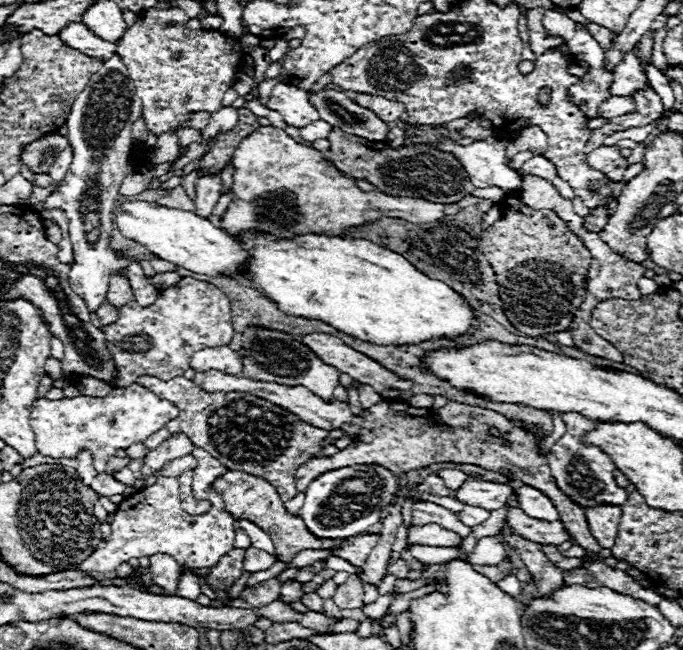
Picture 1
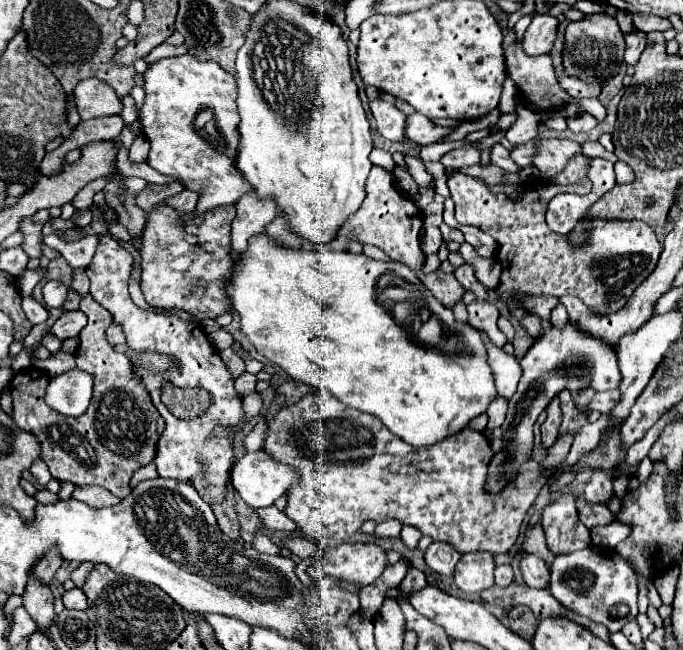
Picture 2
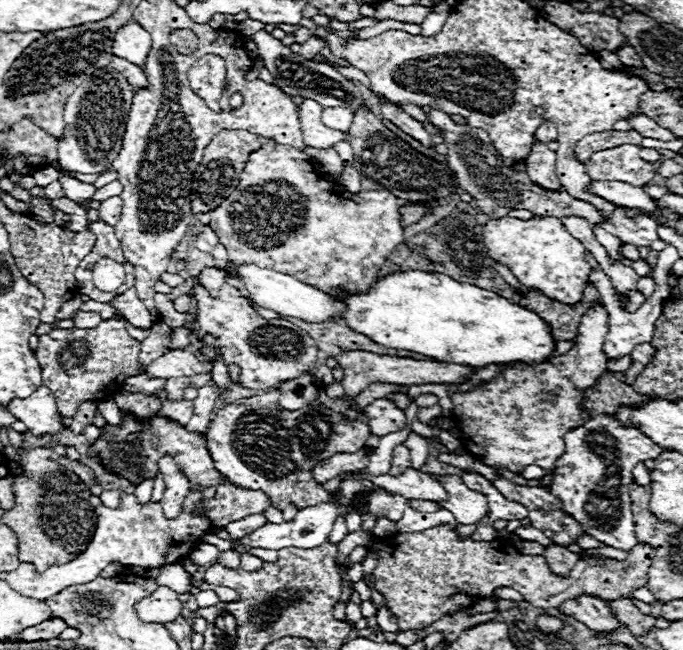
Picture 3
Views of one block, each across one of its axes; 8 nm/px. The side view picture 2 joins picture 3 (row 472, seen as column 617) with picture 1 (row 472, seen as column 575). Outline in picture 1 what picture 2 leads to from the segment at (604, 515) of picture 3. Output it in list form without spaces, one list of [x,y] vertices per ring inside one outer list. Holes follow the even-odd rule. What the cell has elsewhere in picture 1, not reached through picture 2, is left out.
[[[576,412],[562,414],[562,420],[566,422],[566,434],[548,452],[548,464],[550,464],[550,470],[552,470],[552,476],[558,484],[558,488],[562,488],[562,492],[566,492],[582,508],[584,506],[594,506],[594,504],[622,506],[628,494],[626,494],[624,488],[620,488],[614,482],[612,472],[616,468],[614,468],[612,460],[600,448],[584,446],[582,440],[580,440],[580,436],[586,430],[592,430],[594,424],[588,418],[584,418],[582,414],[576,414]]]

